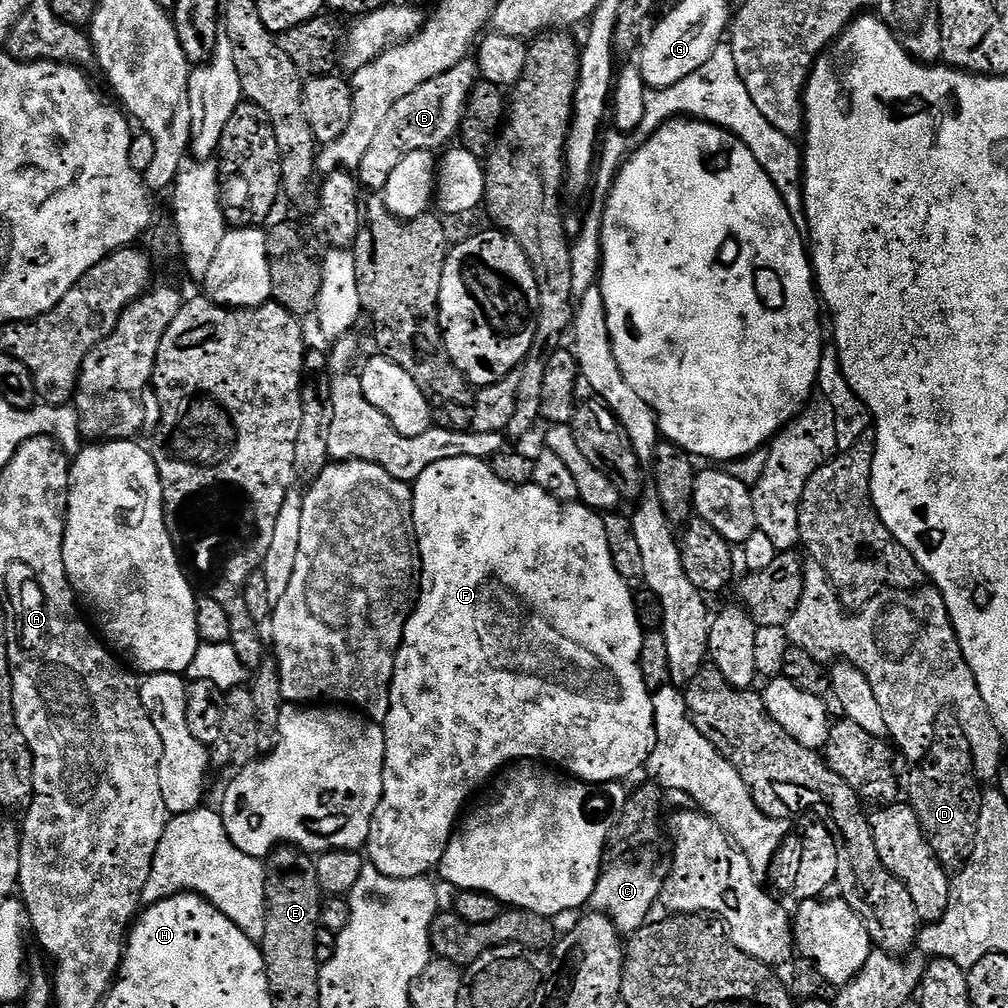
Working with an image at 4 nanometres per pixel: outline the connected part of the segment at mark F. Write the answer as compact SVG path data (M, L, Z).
M446 458L442 462L434 462L434 466L426 466L422 474L411 485L412 505L414 506L414 530L416 531L416 551L418 553L418 599L415 601L412 614L409 616L404 627L404 637L400 643L400 649L396 655L396 665L392 675L392 689L390 690L390 710L388 717L382 721L384 737L386 738L386 754L384 755L384 789L380 805L376 811L376 816L372 819L372 829L368 835L366 845L366 856L370 863L380 871L383 876L398 878L399 880L409 880L415 876L427 877L428 871L435 869L440 863L442 854L446 850L448 840L451 838L462 813L465 811L464 803L471 798L472 792L476 792L503 764L508 764L511 760L528 760L524 762L536 762L532 760L549 760L549 765L563 770L569 777L582 780L597 786L607 786L613 782L627 781L627 776L631 772L636 772L645 767L648 762L648 755L652 752L652 747L656 741L656 723L654 722L654 706L652 705L652 693L648 691L646 682L642 678L640 669L640 651L642 650L642 638L645 629L640 628L640 616L636 613L636 604L632 601L634 592L628 588L626 582L622 580L622 575L615 569L614 559L611 557L610 543L607 542L606 526L604 516L594 508L587 508L579 502L564 504L561 500L555 500L546 490L542 490L537 484L523 484L522 486L510 486L494 474L491 463L488 460L478 458Z

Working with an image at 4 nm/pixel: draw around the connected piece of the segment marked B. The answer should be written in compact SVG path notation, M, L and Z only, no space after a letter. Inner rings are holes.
M469 58L458 62L450 70L438 74L438 78L430 78L430 82L422 82L414 94L406 94L386 114L382 126L367 148L366 154L358 169L361 189L372 194L383 193L390 174L394 174L394 166L415 152L432 152L439 144L447 145L457 139L460 126L465 119L465 108L471 97L473 88L478 83L478 67L475 59Z

